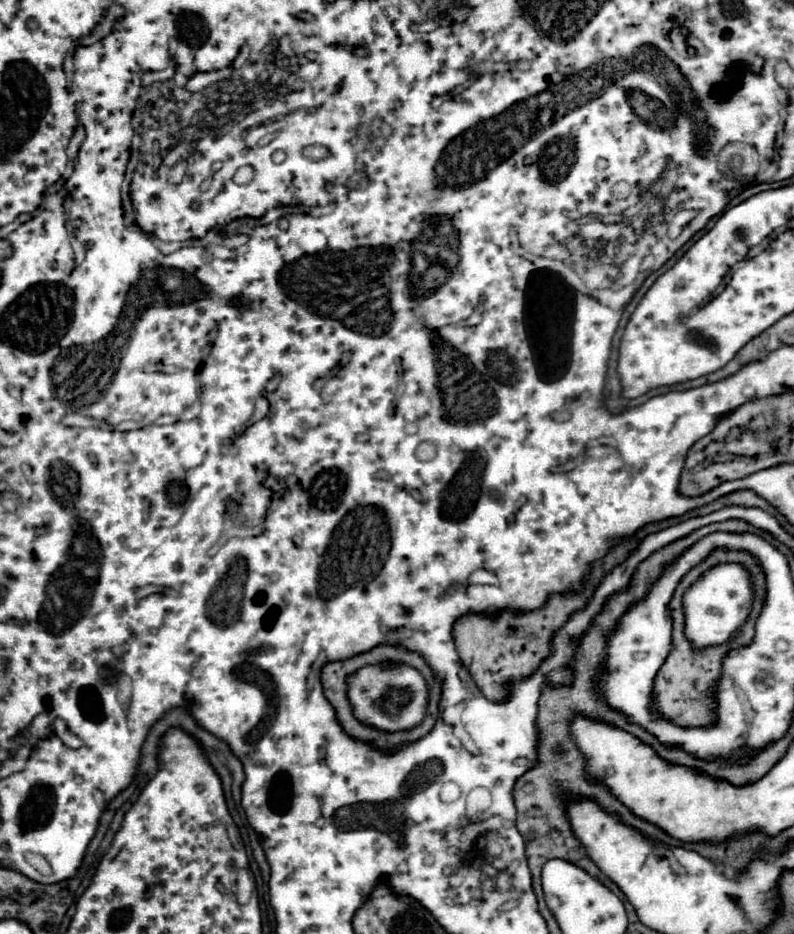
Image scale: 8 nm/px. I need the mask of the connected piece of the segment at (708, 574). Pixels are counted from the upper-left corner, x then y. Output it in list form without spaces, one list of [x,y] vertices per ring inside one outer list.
[[[719,563],[705,571],[685,593],[683,593],[683,615],[685,615],[685,637],[693,649],[723,645],[733,641],[745,625],[755,591],[749,573],[739,563]]]

